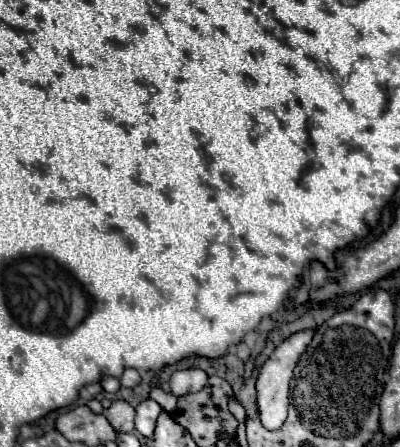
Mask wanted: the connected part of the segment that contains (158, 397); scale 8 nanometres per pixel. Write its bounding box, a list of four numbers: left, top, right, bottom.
[150,387,178,413]

